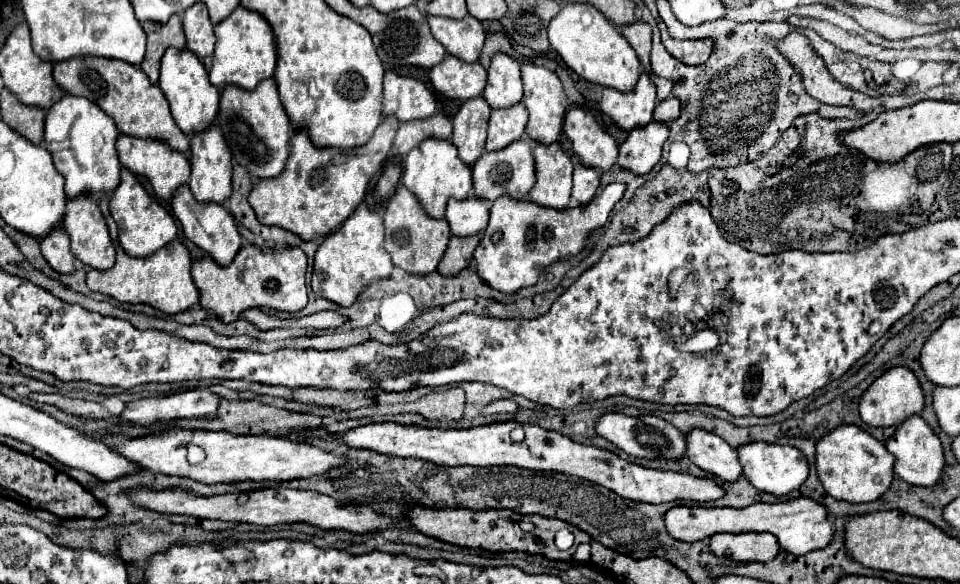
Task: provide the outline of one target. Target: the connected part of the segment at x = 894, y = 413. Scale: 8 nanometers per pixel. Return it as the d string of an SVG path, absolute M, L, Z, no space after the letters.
M892 367L884 371L860 397L860 417L870 427L890 427L900 425L910 415L920 413L924 407L924 395L916 375L908 367Z

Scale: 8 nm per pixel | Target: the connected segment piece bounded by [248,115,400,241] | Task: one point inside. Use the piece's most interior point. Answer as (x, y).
(320, 186)

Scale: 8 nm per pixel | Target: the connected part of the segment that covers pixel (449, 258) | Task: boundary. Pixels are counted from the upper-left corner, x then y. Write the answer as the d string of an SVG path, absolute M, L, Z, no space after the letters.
M470 235L470 237L450 237L450 243L446 247L446 253L438 265L440 275L456 275L460 267L466 267L472 259L472 253L480 241L480 235Z

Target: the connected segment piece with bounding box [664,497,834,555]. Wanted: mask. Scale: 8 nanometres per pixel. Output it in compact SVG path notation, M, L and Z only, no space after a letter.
M800 497L800 499L790 499L782 503L756 503L746 509L730 509L730 507L672 507L664 515L664 525L668 535L672 535L678 541L694 543L700 539L706 539L714 533L772 533L778 539L778 545L782 551L792 553L792 555L804 555L814 549L822 549L832 541L832 523L828 521L828 513L820 503Z

